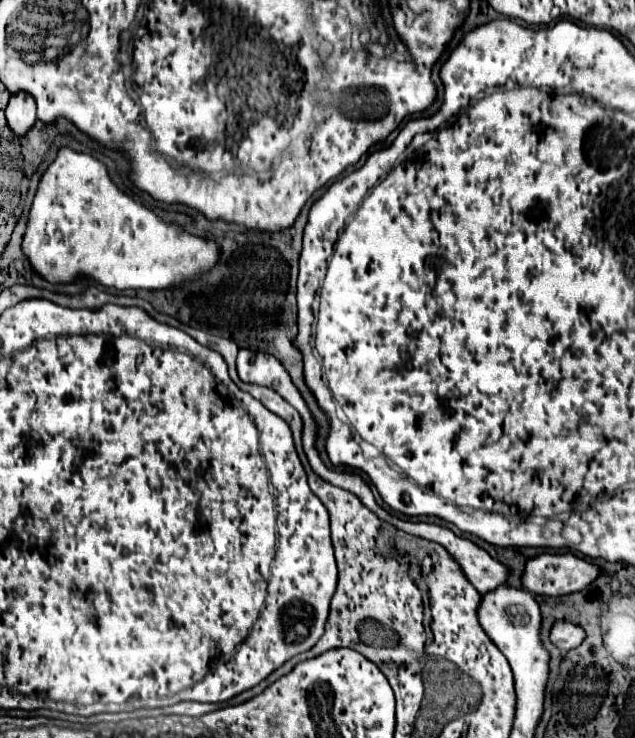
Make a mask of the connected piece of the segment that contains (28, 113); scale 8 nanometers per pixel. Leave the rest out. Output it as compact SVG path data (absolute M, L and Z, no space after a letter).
M17 93L11 97L9 105L7 105L7 125L11 127L11 131L17 137L23 137L37 121L35 117L35 101L31 95L27 93Z

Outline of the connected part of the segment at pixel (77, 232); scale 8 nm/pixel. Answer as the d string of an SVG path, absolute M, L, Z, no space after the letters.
M63 147L55 159L55 163L49 165L49 169L45 171L45 175L41 177L41 183L39 183L39 189L37 189L37 195L35 195L35 201L33 201L33 207L31 207L31 213L29 213L29 221L27 221L27 231L25 231L25 237L23 237L23 251L25 255L29 257L29 263L33 265L33 269L45 277L47 281L71 281L75 275L91 275L93 279L97 279L99 283L103 283L105 287L115 287L115 289L171 289L171 287L179 287L183 281L187 279L197 279L203 271L211 269L217 259L219 259L219 247L213 243L213 241L207 241L207 239L201 239L201 237L195 237L195 235L189 235L185 231L181 231L177 225L167 225L163 223L161 219L157 219L155 213L151 213L149 209L145 209L143 205L135 203L131 197L127 197L125 193L121 193L113 181L109 179L109 173L105 169L103 163L99 163L97 159L89 157L89 155L83 155L83 153L75 153L71 151L69 147Z

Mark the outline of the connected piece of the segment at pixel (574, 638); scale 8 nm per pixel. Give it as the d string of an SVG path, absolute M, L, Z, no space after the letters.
M557 621L551 629L551 641L563 651L571 651L579 647L583 639L585 639L585 631L581 631L581 627L571 621Z

